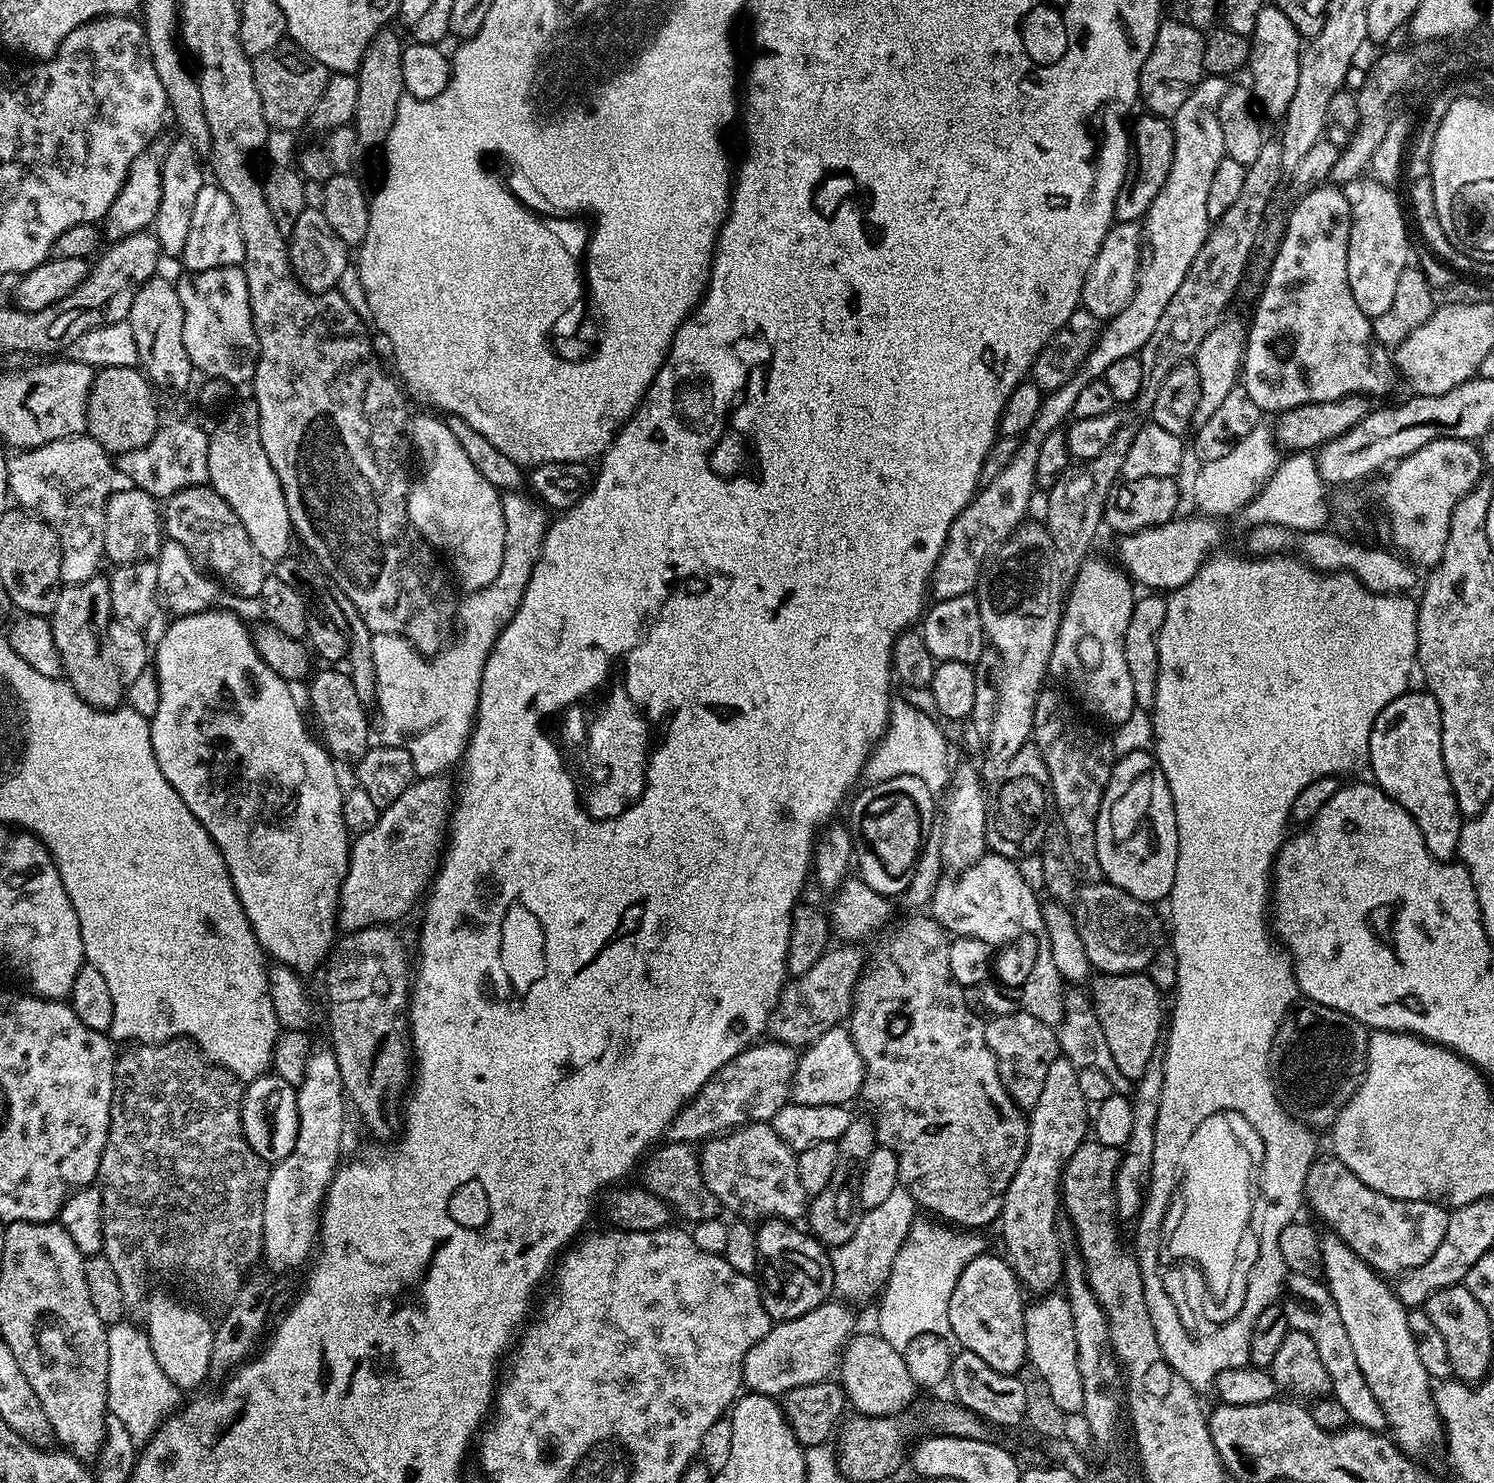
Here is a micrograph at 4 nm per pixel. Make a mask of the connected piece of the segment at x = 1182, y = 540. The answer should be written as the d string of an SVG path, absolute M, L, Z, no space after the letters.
M1203 514L1188 516L1185 520L1173 518L1165 524L1147 528L1141 532L1130 532L1119 537L1116 552L1120 555L1119 567L1144 590L1155 590L1160 594L1171 594L1186 586L1194 574L1200 572L1205 560L1217 551L1220 544L1220 524L1216 518Z

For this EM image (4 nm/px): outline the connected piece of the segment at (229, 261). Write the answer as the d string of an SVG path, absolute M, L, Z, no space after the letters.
M206 182L198 190L198 199L194 202L194 214L190 214L190 235L186 238L182 263L189 273L215 268L234 268L243 265L244 243L242 230L238 226L238 214L234 202L215 182Z

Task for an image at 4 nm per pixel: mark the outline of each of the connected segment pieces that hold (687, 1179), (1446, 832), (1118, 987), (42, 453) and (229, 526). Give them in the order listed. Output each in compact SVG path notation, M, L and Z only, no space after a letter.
M664 1142L659 1145L643 1161L643 1187L655 1194L659 1200L664 1200L673 1209L676 1208L688 1219L688 1222L698 1220L714 1220L721 1215L722 1205L716 1195L708 1189L702 1178L700 1158L697 1149L683 1142Z
M1409 690L1402 693L1394 702L1390 702L1374 718L1374 726L1370 730L1370 746L1367 763L1372 764L1372 776L1377 788L1381 788L1422 830L1422 838L1435 860L1451 861L1457 855L1456 847L1460 837L1462 817L1458 810L1458 802L1454 798L1454 790L1450 786L1450 778L1446 774L1446 762L1442 758L1442 718L1440 707L1427 690Z
M1133 972L1122 976L1100 974L1091 981L1090 999L1092 1008L1098 1014L1098 1022L1102 1022L1102 1034L1106 1034L1106 1042L1110 1046L1110 1055L1114 1057L1114 1066L1122 1070L1126 1079L1133 1082L1140 1079L1145 1066L1152 1055L1158 1051L1162 1040L1162 1024L1160 1028L1160 999L1162 993L1150 982L1144 972Z
M85 434L83 436L71 436L65 440L55 440L49 444L43 444L37 448L29 448L27 450L17 451L15 454L8 456L8 487L10 489L10 496L13 501L21 509L25 509L30 513L35 514L41 520L49 525L56 533L60 539L60 580L63 581L65 585L69 584L81 584L83 580L89 580L94 575L97 575L101 571L100 560L105 559L104 555L104 511L108 505L108 499L111 498L114 485L112 485L112 479L117 479L118 472L114 467L113 457L109 454L107 450L104 449L101 444L94 442L91 436Z
M195 484L167 497L162 508L162 528L167 539L177 540L229 593L259 597L266 575L266 563L254 548L245 526L234 510L211 486Z

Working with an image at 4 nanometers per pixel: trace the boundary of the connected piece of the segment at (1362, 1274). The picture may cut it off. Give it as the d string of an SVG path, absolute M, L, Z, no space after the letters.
M1321 1235L1318 1240L1322 1280L1338 1306L1346 1334L1350 1334L1358 1370L1362 1370L1362 1378L1366 1378L1366 1386L1382 1410L1387 1431L1396 1447L1413 1458L1420 1458L1435 1440L1441 1439L1442 1425L1432 1401L1433 1385L1418 1359L1418 1349L1410 1334L1409 1309L1398 1299L1389 1281L1388 1284L1384 1281L1387 1279L1383 1275L1358 1258L1342 1238L1327 1235Z

